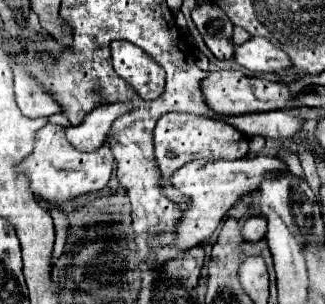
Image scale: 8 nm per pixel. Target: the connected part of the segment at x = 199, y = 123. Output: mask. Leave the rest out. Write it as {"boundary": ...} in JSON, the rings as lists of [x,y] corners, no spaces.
{"boundary":[[[179,112],[163,114],[157,122],[157,126],[155,126],[153,140],[155,140],[157,164],[159,164],[161,176],[165,180],[163,192],[177,202],[185,202],[185,198],[167,182],[169,182],[171,174],[175,170],[179,170],[183,164],[197,160],[197,158],[213,158],[213,150],[245,150],[245,156],[249,152],[249,136],[247,134],[241,134],[239,130],[235,130],[233,126],[229,126],[221,120],[201,118],[201,116],[195,116],[195,114],[179,114]]]}

